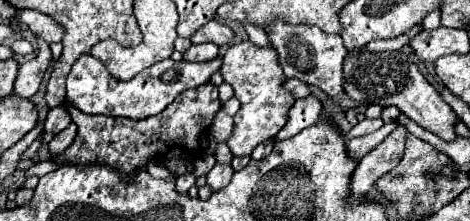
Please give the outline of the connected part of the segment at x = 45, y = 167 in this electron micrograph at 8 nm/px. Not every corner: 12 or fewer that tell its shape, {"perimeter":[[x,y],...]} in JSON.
{"perimeter":[[37,163],[26,171],[26,178],[42,177],[68,163]]}

